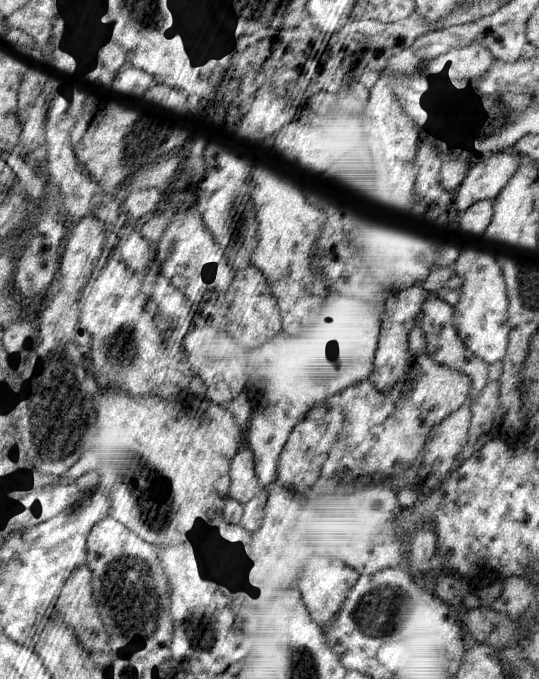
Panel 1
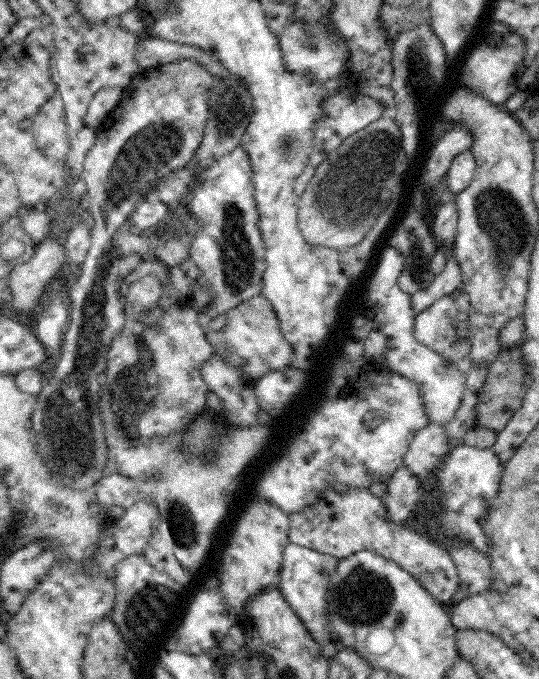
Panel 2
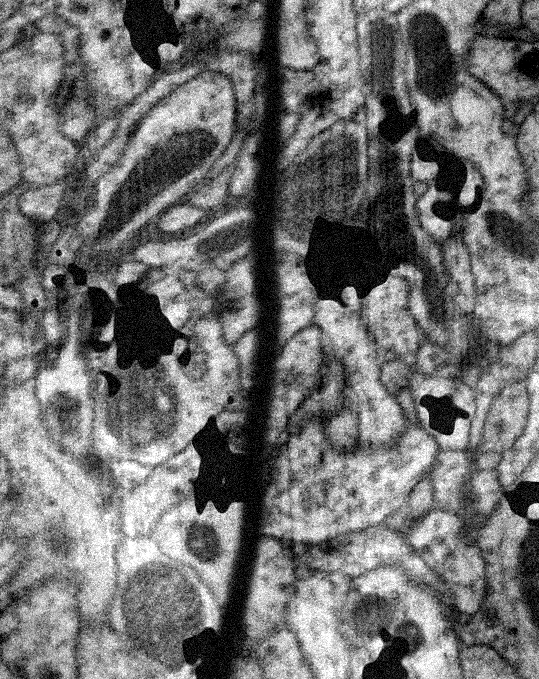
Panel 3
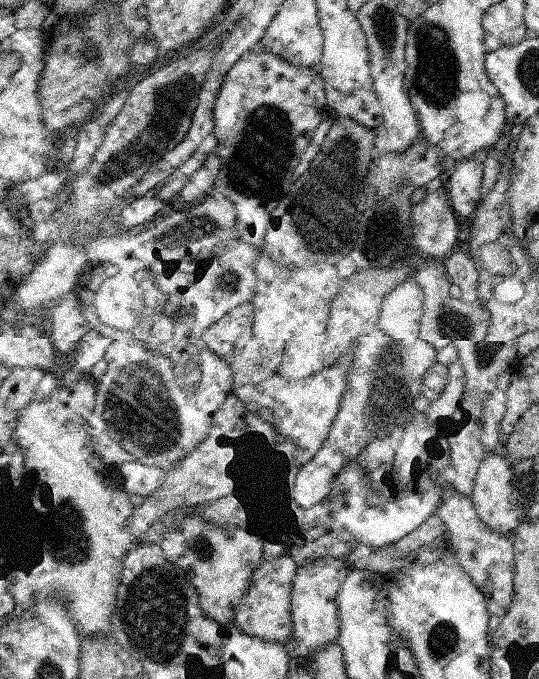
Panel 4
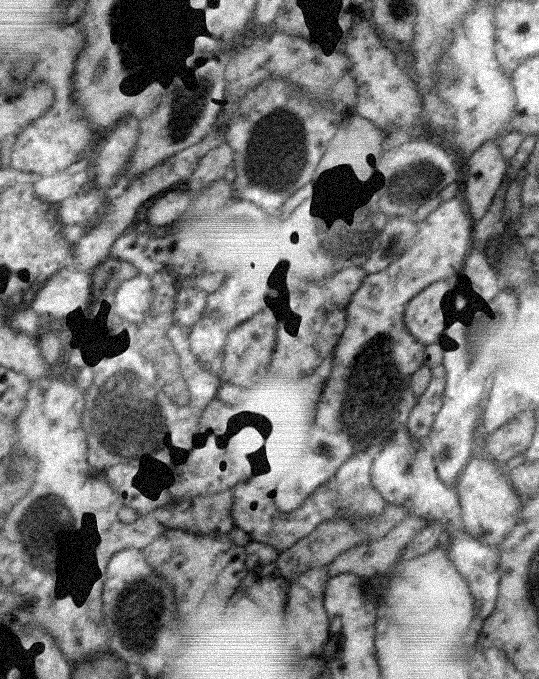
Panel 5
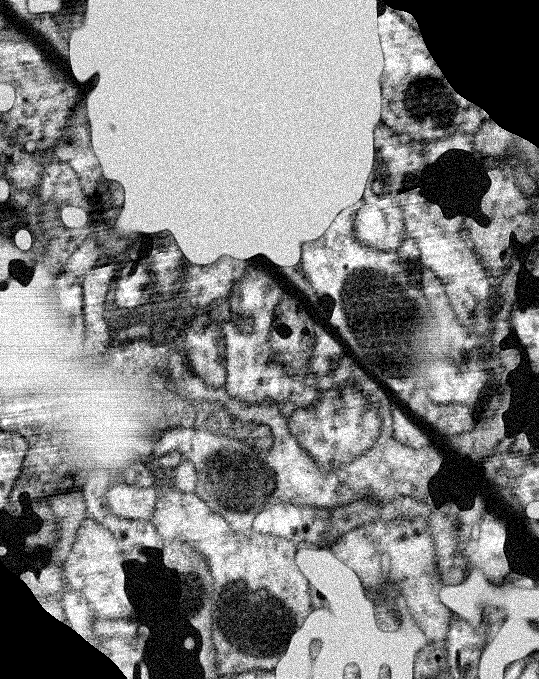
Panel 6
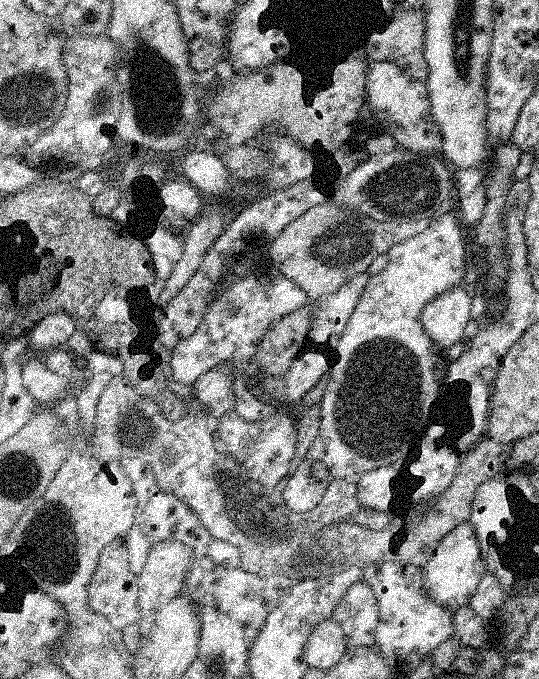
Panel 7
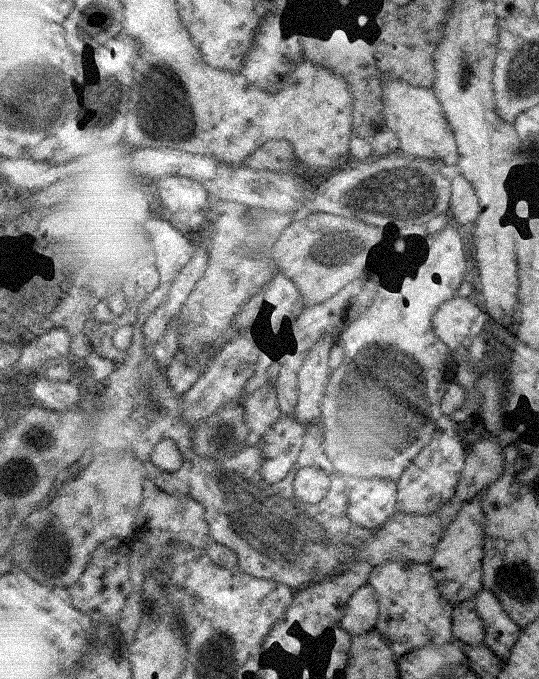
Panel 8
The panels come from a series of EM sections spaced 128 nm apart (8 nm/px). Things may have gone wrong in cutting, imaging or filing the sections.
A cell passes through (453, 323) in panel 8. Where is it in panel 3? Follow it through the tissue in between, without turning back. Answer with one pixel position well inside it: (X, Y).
(388, 316)

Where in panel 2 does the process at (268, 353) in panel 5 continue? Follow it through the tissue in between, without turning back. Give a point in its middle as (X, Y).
(250, 340)

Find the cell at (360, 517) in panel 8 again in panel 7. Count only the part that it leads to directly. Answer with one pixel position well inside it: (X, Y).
(380, 491)

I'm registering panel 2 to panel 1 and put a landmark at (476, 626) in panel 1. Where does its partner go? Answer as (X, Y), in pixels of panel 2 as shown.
(457, 614)

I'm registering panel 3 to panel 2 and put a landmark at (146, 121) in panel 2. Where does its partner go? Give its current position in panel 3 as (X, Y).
(165, 133)

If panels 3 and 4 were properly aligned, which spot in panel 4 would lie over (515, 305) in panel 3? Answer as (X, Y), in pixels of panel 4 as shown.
(510, 305)

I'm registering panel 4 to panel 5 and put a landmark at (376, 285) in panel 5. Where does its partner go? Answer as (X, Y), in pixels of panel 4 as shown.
(359, 284)

